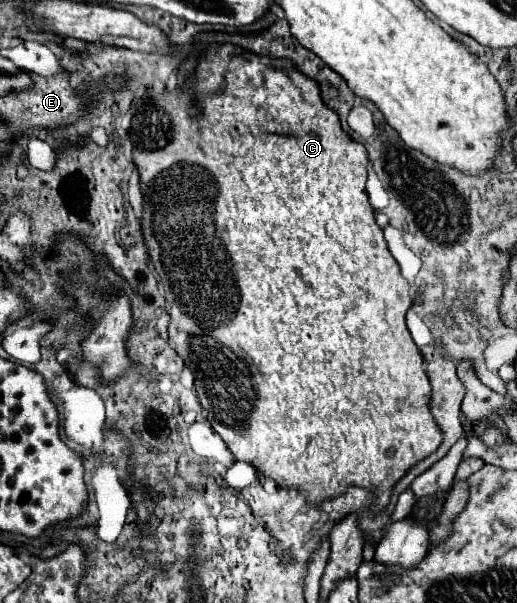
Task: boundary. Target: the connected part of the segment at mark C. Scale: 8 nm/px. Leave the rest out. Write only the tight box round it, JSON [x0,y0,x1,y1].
[131,44,443,514]

